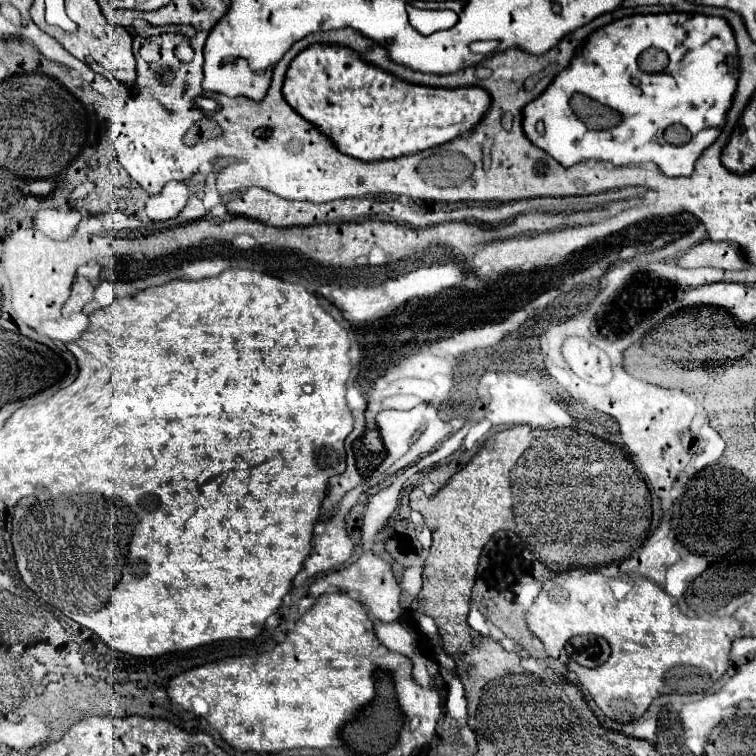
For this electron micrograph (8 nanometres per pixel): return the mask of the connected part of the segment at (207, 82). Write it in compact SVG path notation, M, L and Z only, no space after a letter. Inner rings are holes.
M239 64L227 68L203 68L203 88L227 96L247 96L261 100L267 94L267 72L239 72Z

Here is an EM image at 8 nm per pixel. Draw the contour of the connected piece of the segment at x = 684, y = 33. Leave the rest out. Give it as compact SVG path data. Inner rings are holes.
M667 12L667 14L635 14L615 20L599 30L595 30L585 44L581 44L571 58L571 64L555 76L555 80L545 88L545 92L529 102L523 108L523 134L555 158L561 166L569 168L583 160L603 160L613 162L615 166L639 164L639 160L655 160L655 164L667 164L667 172L679 172L679 176L691 176L695 160L703 154L703 148L711 146L723 130L725 112L731 106L731 94L735 94L735 76L729 72L725 62L727 54L735 52L735 36L723 18L703 16L703 14L685 14L685 12ZM645 48L661 48L669 54L669 64L663 72L645 74L637 66L637 56ZM571 94L587 94L601 104L617 110L621 122L609 130L589 130L569 106ZM543 122L543 132L537 130L537 124ZM671 124L683 124L691 132L691 140L683 146L671 146L663 140L663 130Z

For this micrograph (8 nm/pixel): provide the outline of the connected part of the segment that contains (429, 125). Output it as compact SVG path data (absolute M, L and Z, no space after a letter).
M313 44L299 52L285 74L283 96L305 120L329 136L343 154L365 162L399 158L403 154L445 144L461 132L471 130L477 120L483 118L483 112L487 112L487 92L483 92L483 88L469 86L451 90L411 84L375 64L365 62L359 54L355 54L355 50L339 44Z

